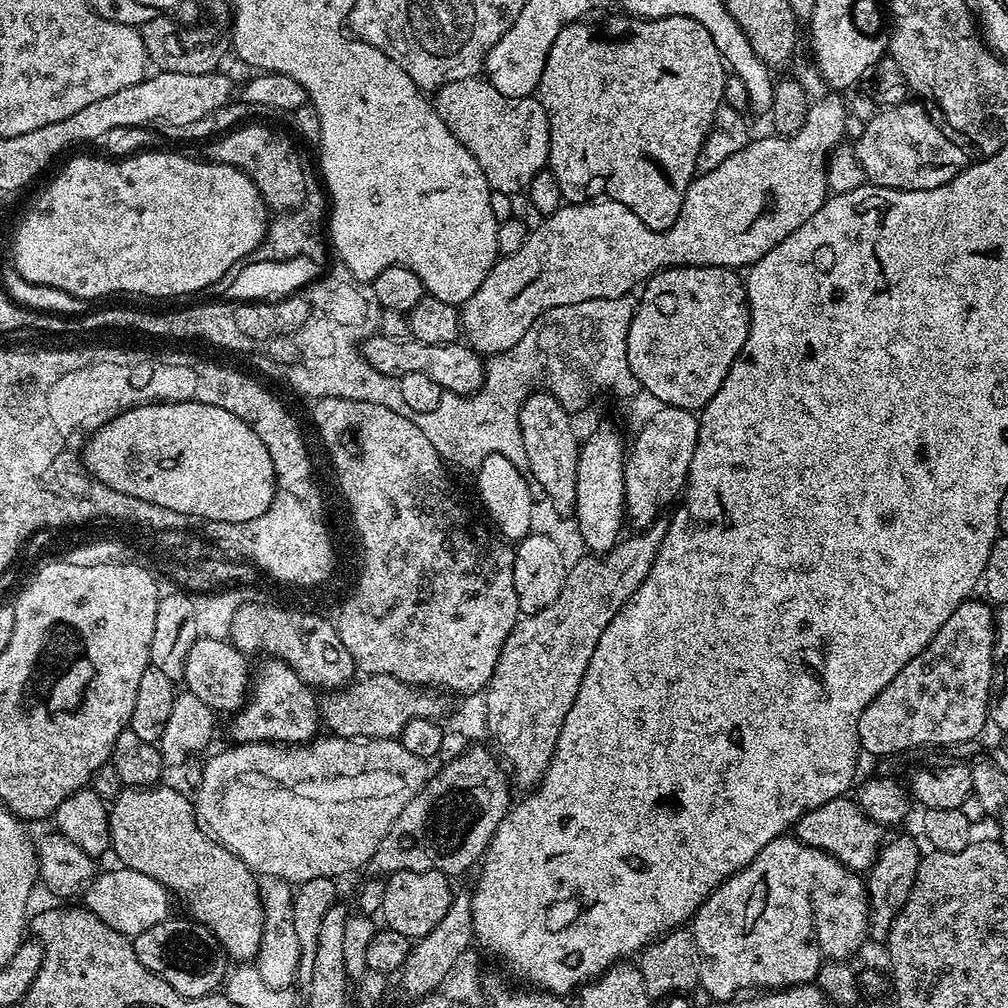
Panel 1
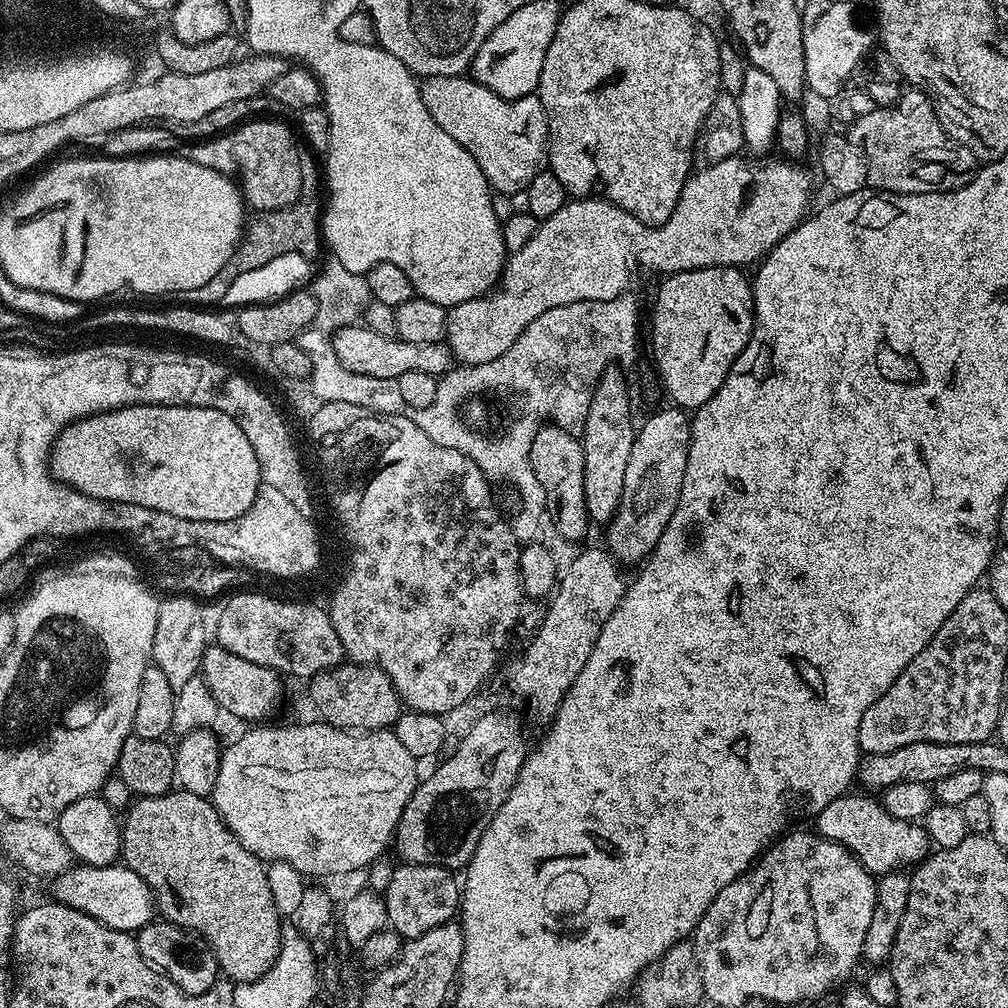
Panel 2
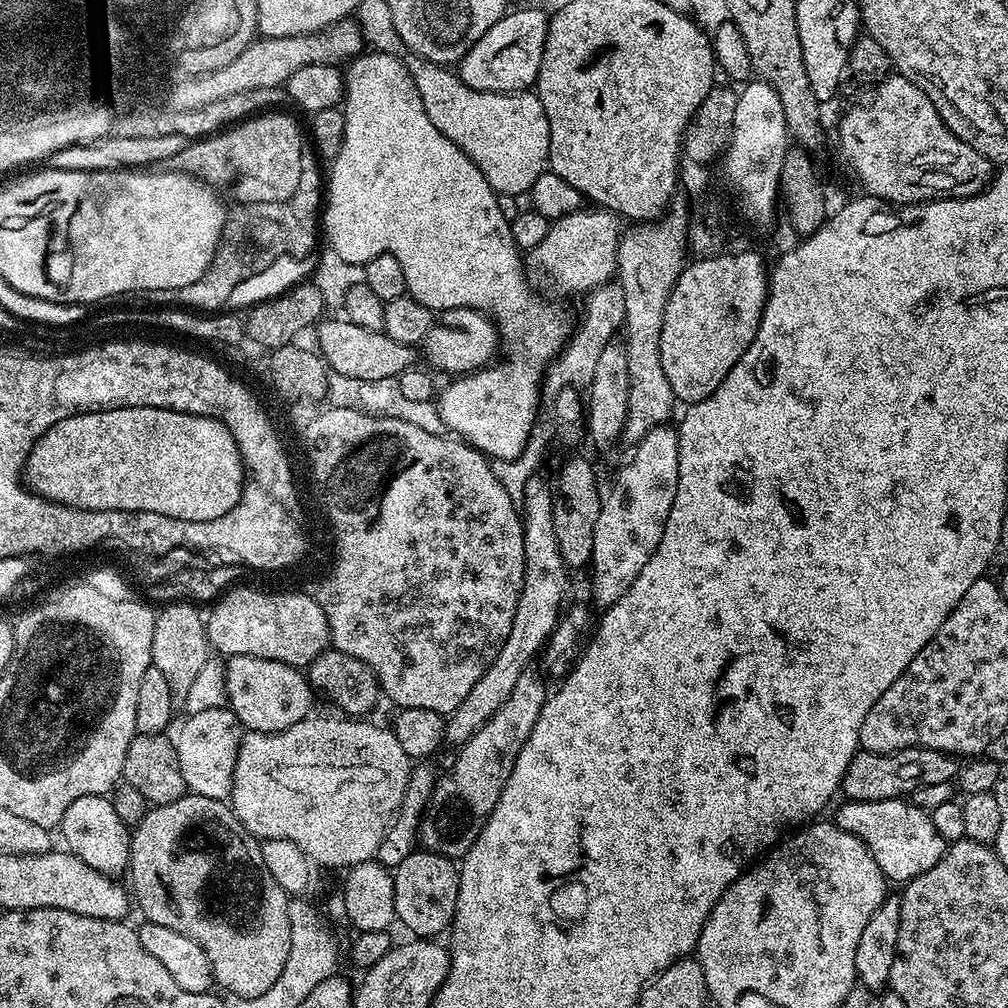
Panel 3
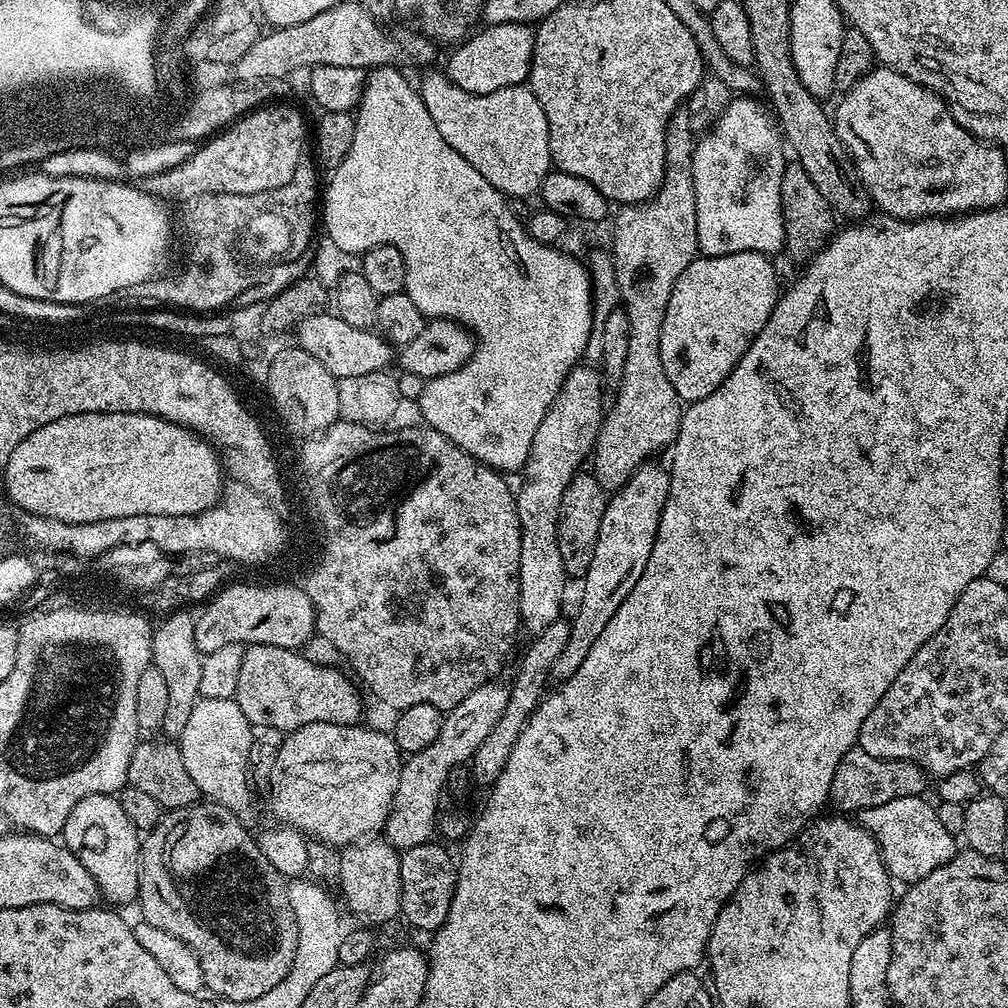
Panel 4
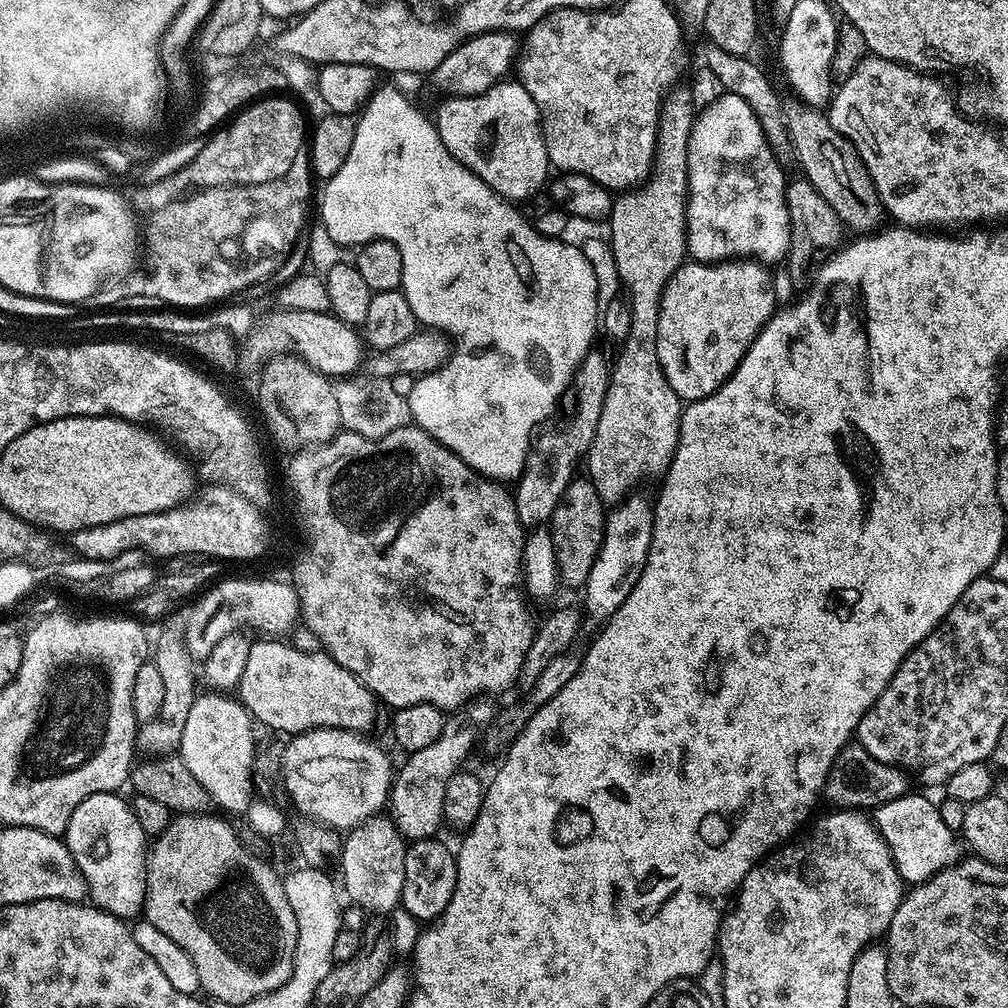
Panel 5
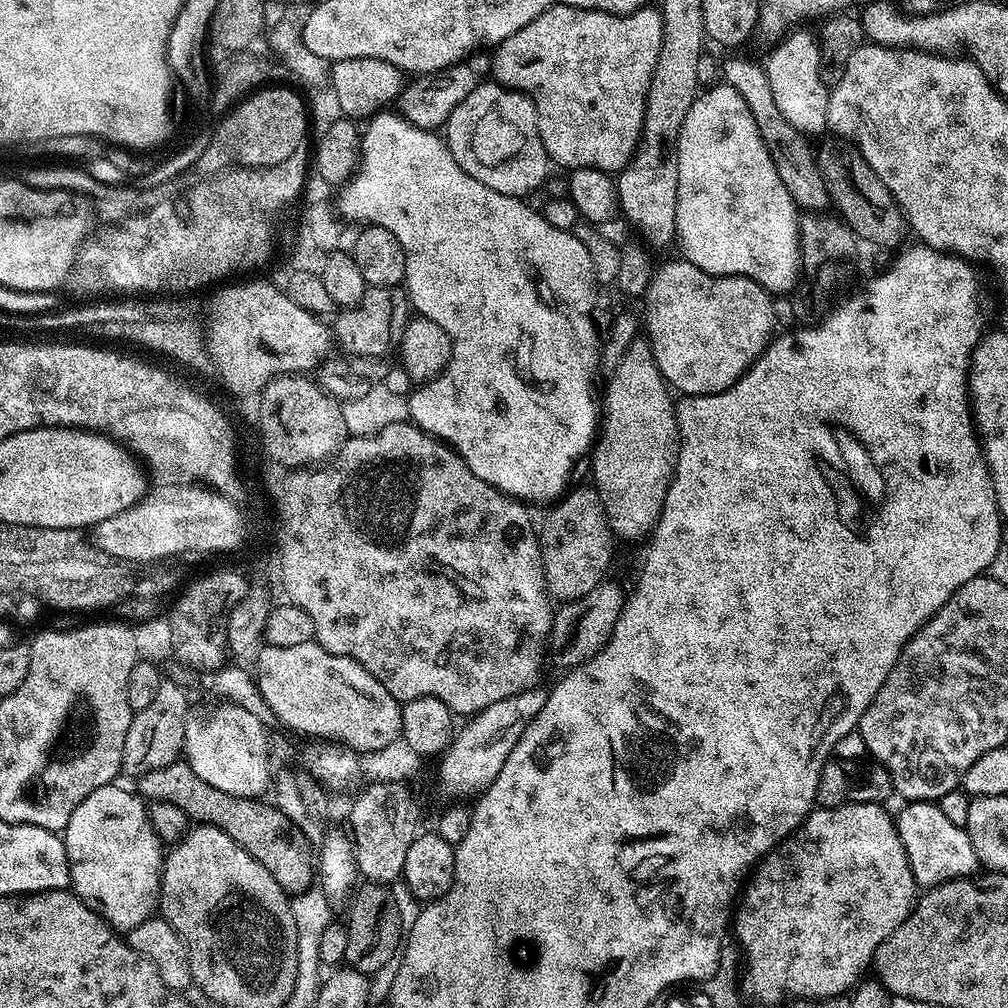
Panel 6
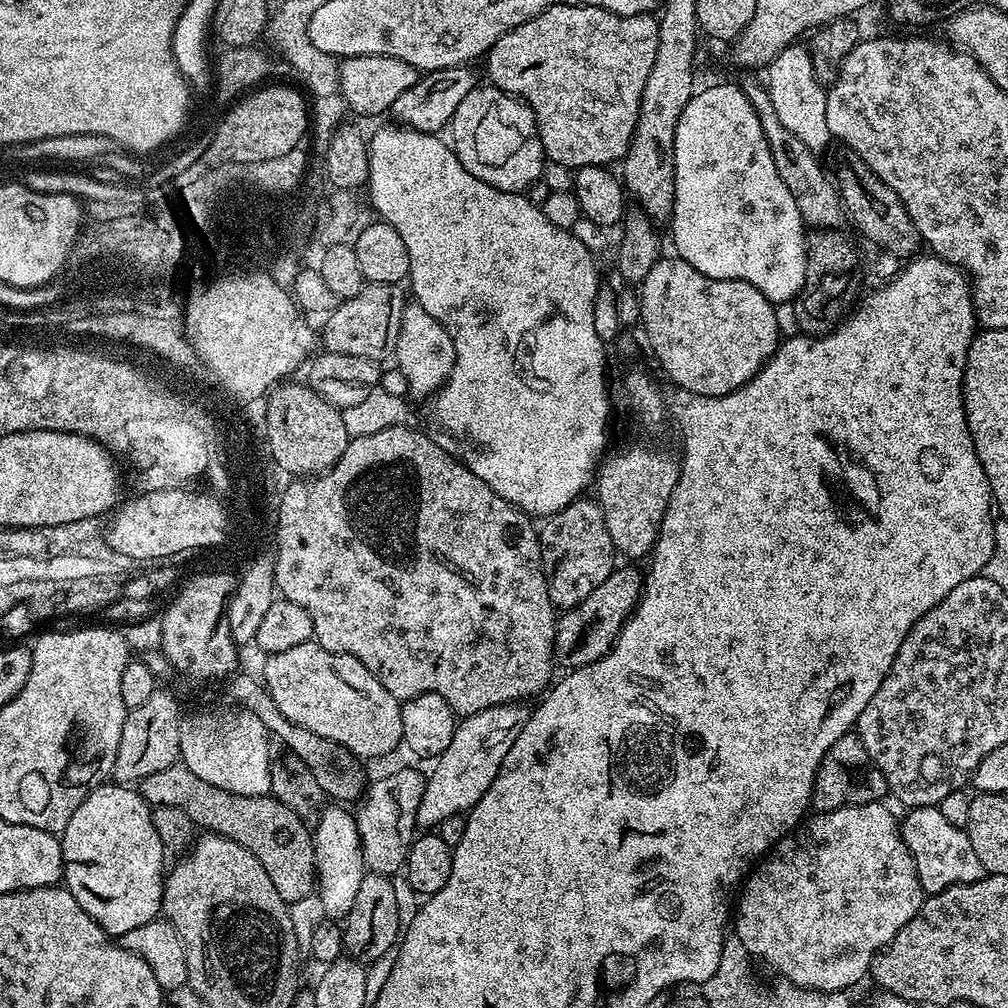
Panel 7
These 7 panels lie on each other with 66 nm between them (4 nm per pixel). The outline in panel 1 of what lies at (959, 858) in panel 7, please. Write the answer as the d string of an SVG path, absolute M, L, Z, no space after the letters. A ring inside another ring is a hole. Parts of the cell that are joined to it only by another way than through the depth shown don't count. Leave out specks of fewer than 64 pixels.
M847 795L834 798L814 810L810 810L794 825L794 835L800 843L814 846L830 854L857 874L867 873L885 843L885 829L880 827L860 809L857 801Z

